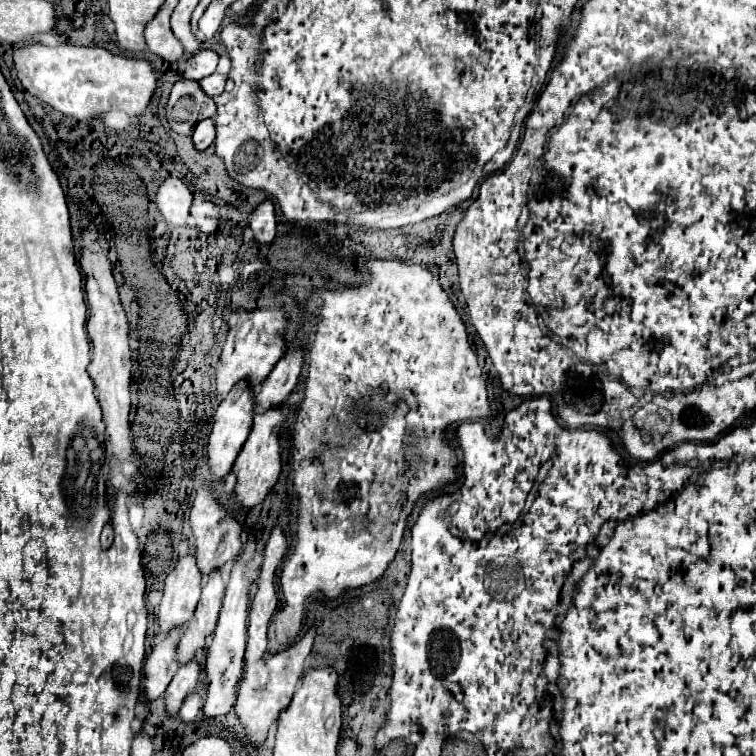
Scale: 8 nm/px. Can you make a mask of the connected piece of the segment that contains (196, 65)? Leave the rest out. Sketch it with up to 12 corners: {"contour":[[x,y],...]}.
{"contour":[[211,49],[199,51],[187,61],[183,75],[201,81],[215,73],[219,55]]}

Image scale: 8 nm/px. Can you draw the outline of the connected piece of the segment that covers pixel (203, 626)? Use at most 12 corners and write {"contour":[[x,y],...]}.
{"contour":[[211,571],[193,619],[179,641],[177,661],[205,647],[225,597],[221,571]]}

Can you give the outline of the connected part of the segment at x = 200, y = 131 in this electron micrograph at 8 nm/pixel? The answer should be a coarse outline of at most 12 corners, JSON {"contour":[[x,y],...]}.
{"contour":[[213,119],[201,121],[193,133],[195,147],[207,149],[215,139]]}

